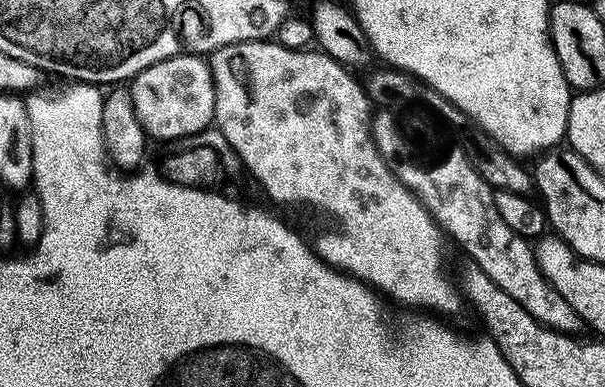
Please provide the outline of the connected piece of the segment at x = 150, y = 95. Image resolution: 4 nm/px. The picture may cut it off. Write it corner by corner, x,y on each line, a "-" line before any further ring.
175,55
150,65
131,80
130,90
144,134
156,139
184,139
196,135
216,118
216,90
212,70
199,55

